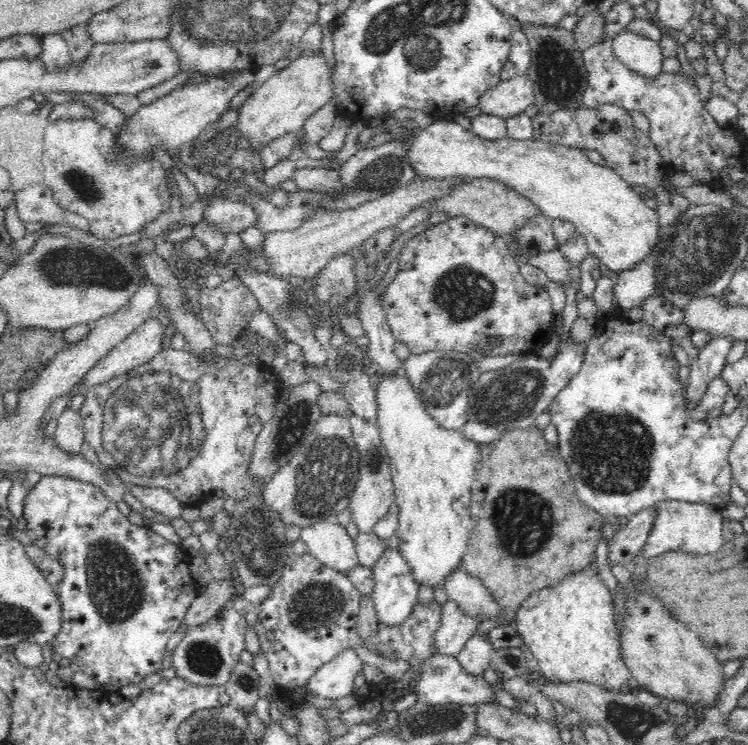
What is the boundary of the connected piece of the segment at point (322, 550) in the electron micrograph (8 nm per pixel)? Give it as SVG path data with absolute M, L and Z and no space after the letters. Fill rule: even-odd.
M333 519L326 521L316 520L314 525L307 526L301 530L301 539L306 543L308 553L329 569L348 576L352 570L360 568L360 559L358 559L354 539L347 534L345 527L339 525Z

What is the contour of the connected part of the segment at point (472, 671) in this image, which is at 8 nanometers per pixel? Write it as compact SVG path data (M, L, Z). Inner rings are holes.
M477 633L468 640L457 659L466 675L482 677L484 671L490 666L492 651L492 645L488 643L487 636Z

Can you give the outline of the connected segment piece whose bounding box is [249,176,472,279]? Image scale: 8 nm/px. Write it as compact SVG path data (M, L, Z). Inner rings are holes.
M416 176L407 185L397 188L390 194L370 200L348 210L330 210L319 205L315 214L302 226L293 231L268 233L264 236L263 255L249 252L249 262L253 268L269 272L280 278L291 276L310 278L316 276L334 256L352 251L360 242L370 238L376 232L395 227L412 210L428 205L428 202L449 195L460 183L472 179L468 176L450 176L448 178L428 178Z

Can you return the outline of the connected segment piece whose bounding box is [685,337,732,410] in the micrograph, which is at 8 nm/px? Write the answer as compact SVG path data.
M716 337L699 350L697 357L690 361L686 369L689 372L688 388L685 402L690 410L700 409L702 397L706 394L712 380L721 376L727 363L726 356L732 348L732 341L728 337Z

